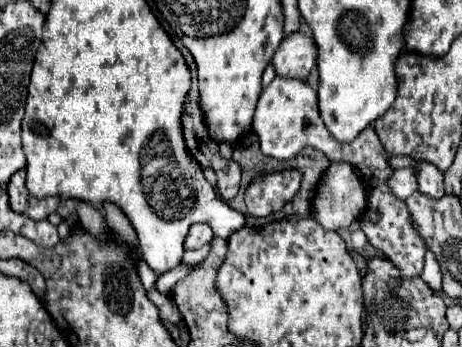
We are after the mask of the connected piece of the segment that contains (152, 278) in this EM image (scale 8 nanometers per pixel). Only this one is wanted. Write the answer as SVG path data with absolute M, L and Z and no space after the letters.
M139 263L139 275L141 275L141 281L143 281L143 285L145 285L145 289L147 291L153 291L155 289L155 281L157 281L157 275L149 269L149 265L147 263Z

